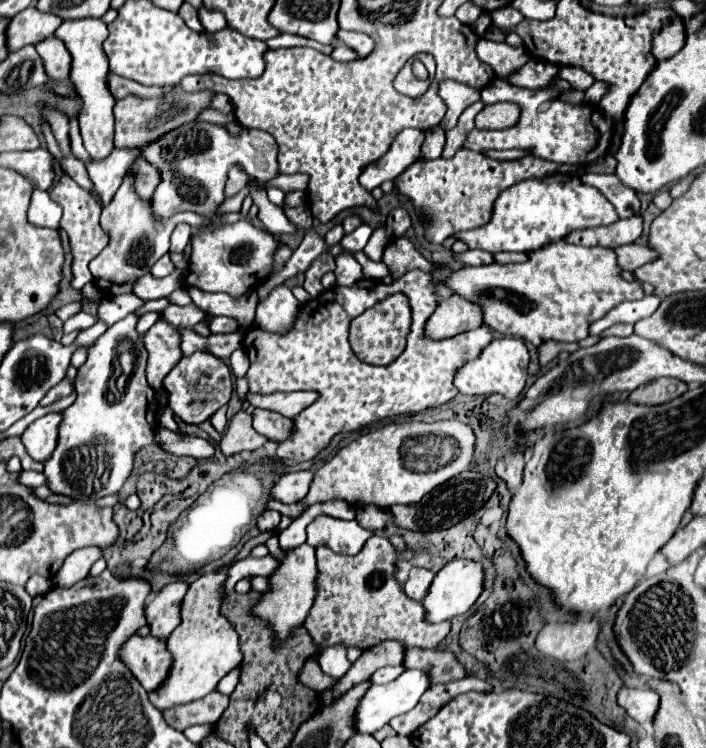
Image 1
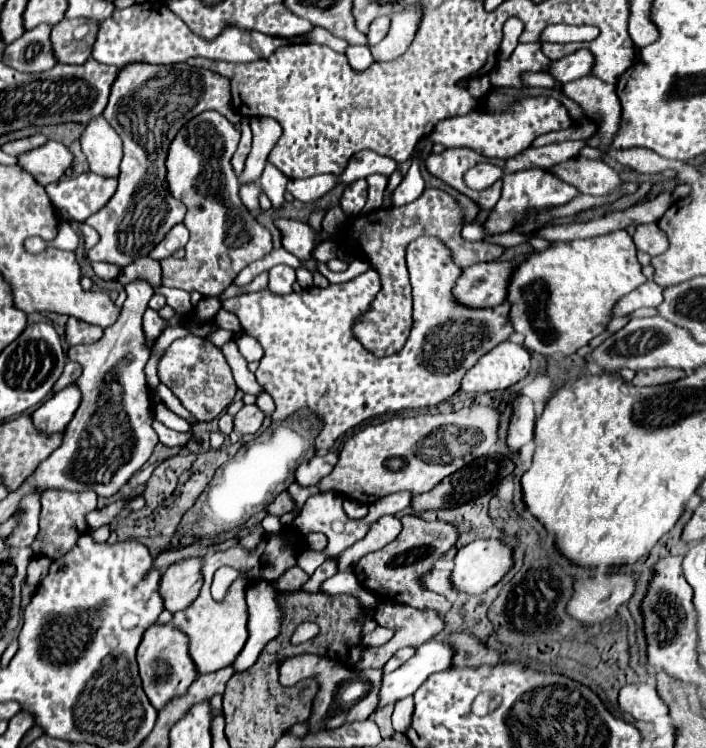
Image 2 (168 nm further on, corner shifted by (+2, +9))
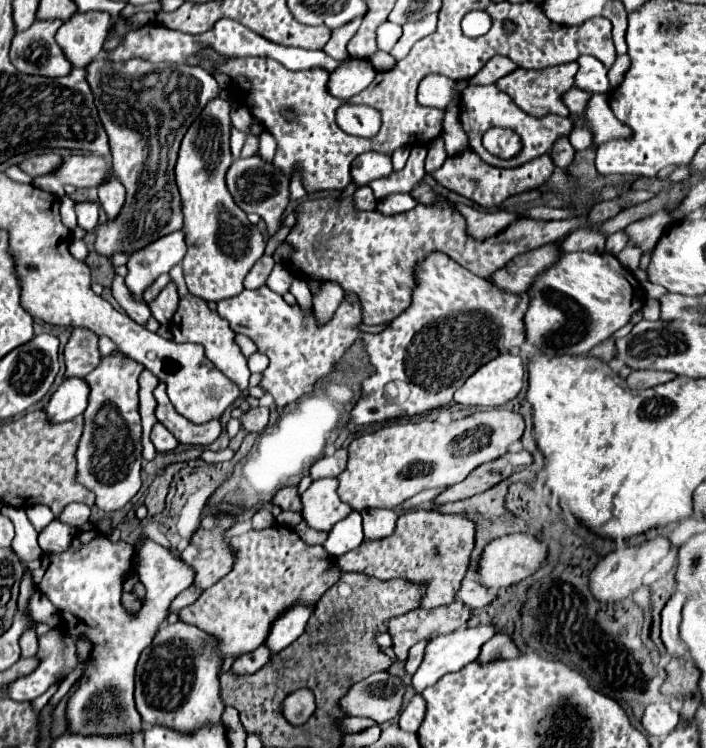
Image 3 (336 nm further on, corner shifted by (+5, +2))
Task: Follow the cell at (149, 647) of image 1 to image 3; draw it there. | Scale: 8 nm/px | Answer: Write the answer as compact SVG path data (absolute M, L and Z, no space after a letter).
M176 622L162 626L136 666L136 708L146 724L162 724L180 732L194 732L206 722L218 722L224 710L220 698L222 656L214 636Z

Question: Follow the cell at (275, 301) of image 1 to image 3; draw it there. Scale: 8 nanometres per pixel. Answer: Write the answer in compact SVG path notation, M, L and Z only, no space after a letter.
M276 264L274 270L272 270L272 274L270 274L268 280L266 280L266 286L268 286L270 290L278 292L278 294L286 294L294 278L296 278L294 272L292 272L286 264Z

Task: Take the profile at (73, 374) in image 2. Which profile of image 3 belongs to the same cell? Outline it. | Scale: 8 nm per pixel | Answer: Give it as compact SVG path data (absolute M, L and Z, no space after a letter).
M74 328L66 346L64 346L64 364L66 364L66 378L78 376L84 378L90 374L102 360L98 350L98 336L90 330Z

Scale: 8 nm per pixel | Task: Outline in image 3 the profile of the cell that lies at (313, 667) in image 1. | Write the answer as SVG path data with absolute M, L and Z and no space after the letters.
M376 672L354 684L340 704L348 716L368 716L382 724L400 714L406 688L402 678L388 672Z

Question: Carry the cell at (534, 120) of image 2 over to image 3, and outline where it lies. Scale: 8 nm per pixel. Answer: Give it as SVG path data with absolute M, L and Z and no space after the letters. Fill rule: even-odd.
M470 84L464 92L462 92L462 100L460 100L460 120L464 124L464 130L468 134L468 144L470 144L470 150L476 152L484 162L488 162L490 166L496 166L496 168L516 168L516 166L522 166L542 154L548 154L554 146L554 142L562 136L568 136L574 128L572 120L570 118L560 118L560 116L554 116L554 114L548 114L544 118L534 118L526 112L522 112L512 100L510 96L506 96L502 90L496 90L496 84L488 84L488 86L474 86ZM494 126L500 126L500 128L510 128L514 130L520 138L522 138L522 152L510 160L500 160L496 156L492 156L490 152L484 150L482 146L482 134L488 130L488 128L494 128Z

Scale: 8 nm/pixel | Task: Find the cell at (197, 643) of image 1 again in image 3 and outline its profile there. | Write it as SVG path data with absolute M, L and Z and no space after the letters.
M282 526L248 530L232 538L232 546L236 550L234 570L208 588L192 606L178 612L182 622L216 636L224 658L256 650L266 640L274 618L296 604L314 608L320 596L342 576L336 558L324 546L310 546L294 530Z

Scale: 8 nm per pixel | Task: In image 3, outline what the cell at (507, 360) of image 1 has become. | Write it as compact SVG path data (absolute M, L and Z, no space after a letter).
M500 354L478 368L454 400L464 406L502 406L510 402L524 384L524 362L514 354Z

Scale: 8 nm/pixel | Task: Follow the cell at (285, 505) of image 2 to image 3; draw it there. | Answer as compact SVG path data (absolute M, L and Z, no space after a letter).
M284 486L280 488L272 502L276 506L280 506L282 510L292 510L292 512L300 512L302 510L302 502L300 502L300 494L298 494L298 488L296 486Z

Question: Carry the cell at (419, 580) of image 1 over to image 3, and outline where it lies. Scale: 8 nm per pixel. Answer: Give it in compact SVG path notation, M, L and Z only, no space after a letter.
M470 572L464 582L462 582L462 588L456 596L456 600L462 600L466 606L470 608L482 608L482 606L488 606L496 600L494 594L488 594L488 590L484 586L480 586L480 582L476 580L474 572Z

